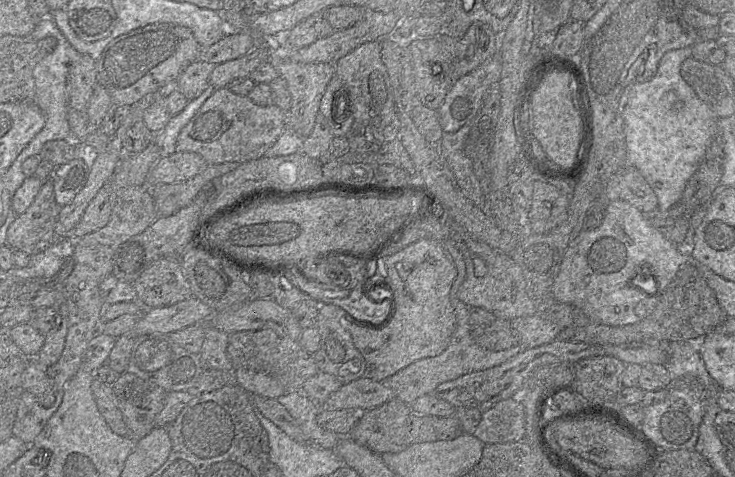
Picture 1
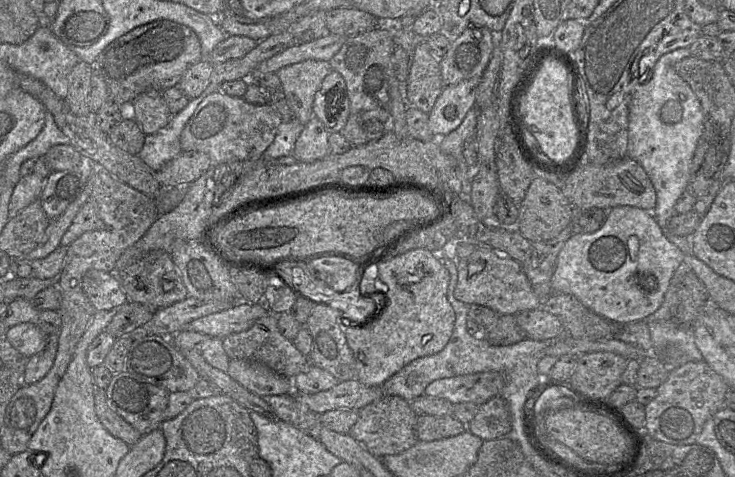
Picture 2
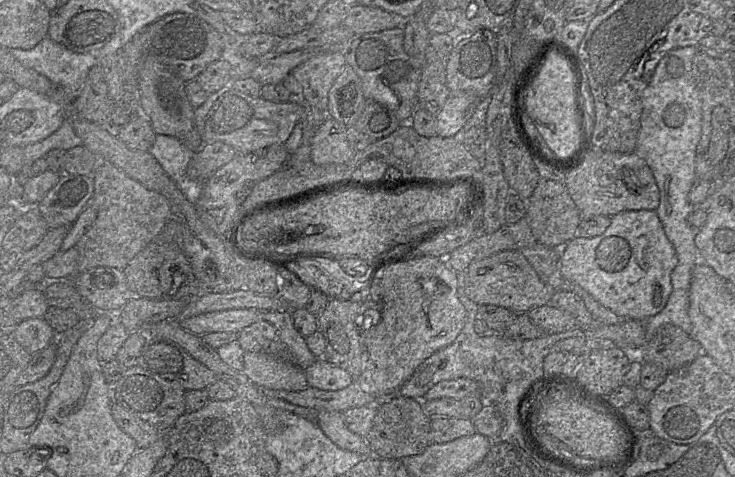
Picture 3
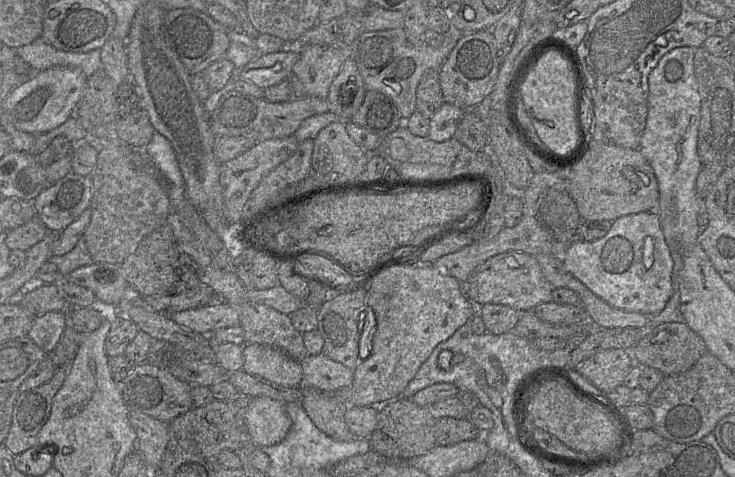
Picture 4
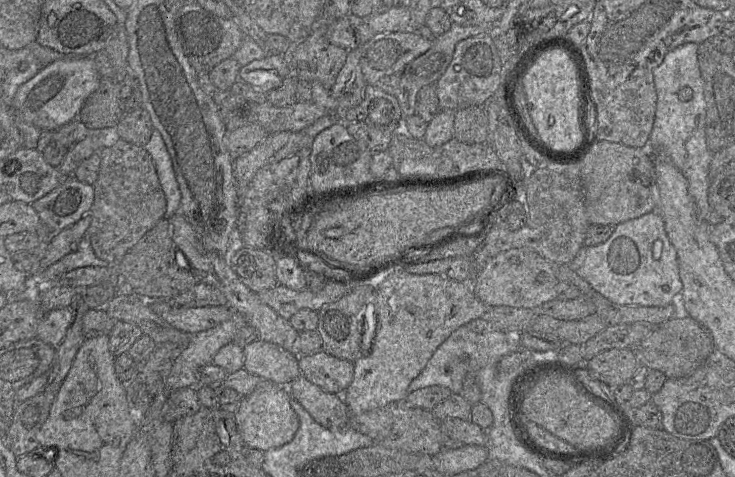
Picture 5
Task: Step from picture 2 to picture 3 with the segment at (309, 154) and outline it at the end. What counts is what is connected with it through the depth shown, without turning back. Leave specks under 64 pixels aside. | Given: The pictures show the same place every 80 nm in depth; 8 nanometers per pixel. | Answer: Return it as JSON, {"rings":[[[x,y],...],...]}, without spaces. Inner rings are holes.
{"rings":[[[330,117],[319,124],[310,146],[310,161],[322,166],[342,164],[352,159],[356,151],[347,141],[346,128]]]}

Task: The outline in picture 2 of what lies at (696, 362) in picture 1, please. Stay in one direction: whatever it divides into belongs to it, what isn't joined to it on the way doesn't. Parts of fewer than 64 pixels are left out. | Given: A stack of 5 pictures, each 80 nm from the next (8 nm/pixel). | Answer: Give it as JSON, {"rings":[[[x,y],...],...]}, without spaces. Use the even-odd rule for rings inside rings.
{"rings":[[[683,261],[674,273],[669,288],[664,296],[663,303],[659,309],[643,320],[648,325],[651,340],[654,345],[652,351],[647,354],[654,355],[669,368],[677,368],[689,362],[699,362],[704,360],[701,352],[695,344],[693,330],[691,328],[678,327],[672,322],[673,305],[676,304],[676,292],[678,292],[683,277],[689,271],[691,271],[690,267]]]}

